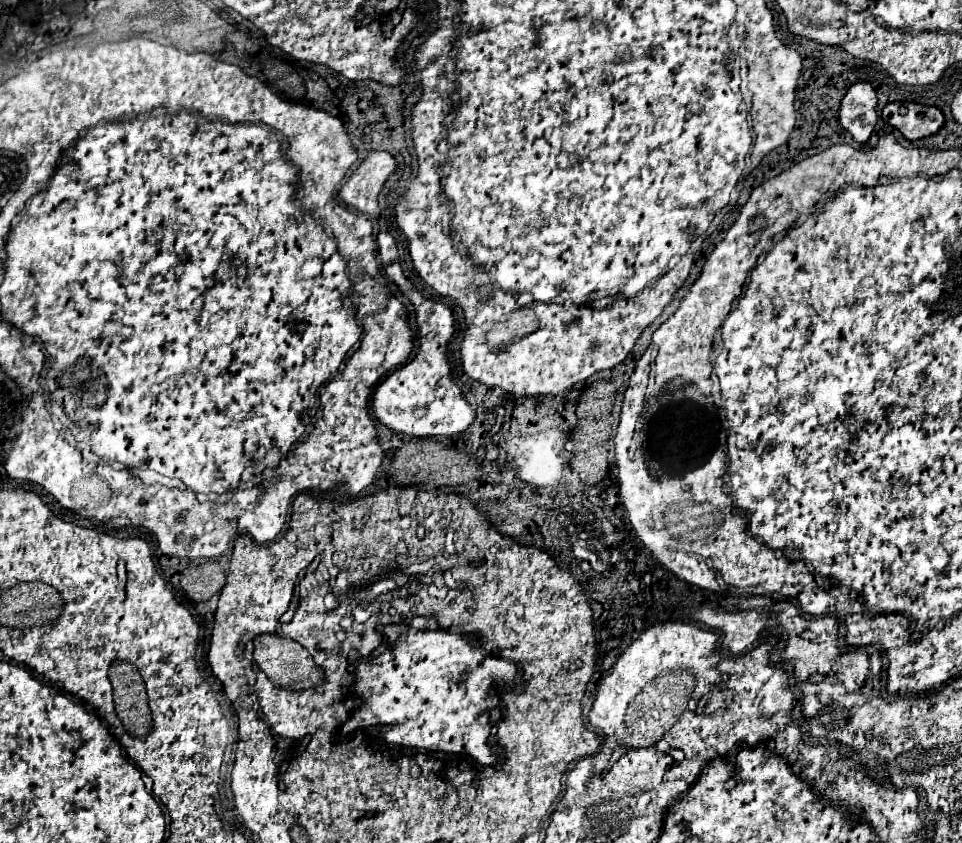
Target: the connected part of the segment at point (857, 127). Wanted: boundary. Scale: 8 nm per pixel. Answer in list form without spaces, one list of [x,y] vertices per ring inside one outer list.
[[[856,82],[848,88],[842,98],[838,118],[840,124],[854,136],[856,142],[864,144],[876,124],[876,92],[868,82]]]

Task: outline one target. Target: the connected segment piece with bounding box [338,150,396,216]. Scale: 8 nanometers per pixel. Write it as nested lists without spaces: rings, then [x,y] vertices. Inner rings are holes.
[[[370,150],[366,158],[356,166],[352,176],[342,184],[338,196],[352,208],[376,216],[380,212],[378,192],[382,188],[382,180],[378,174],[392,174],[396,170],[396,162],[388,152]]]

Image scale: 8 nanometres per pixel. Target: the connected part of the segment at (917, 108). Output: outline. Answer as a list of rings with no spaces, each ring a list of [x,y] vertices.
[[[890,102],[882,108],[882,118],[890,126],[898,128],[904,138],[920,140],[938,132],[944,124],[944,116],[938,108],[922,106],[914,102]]]

